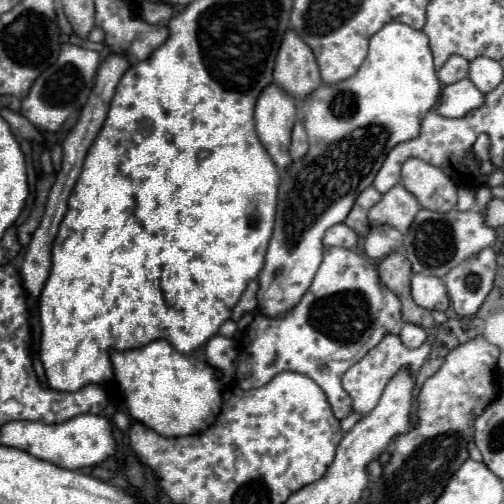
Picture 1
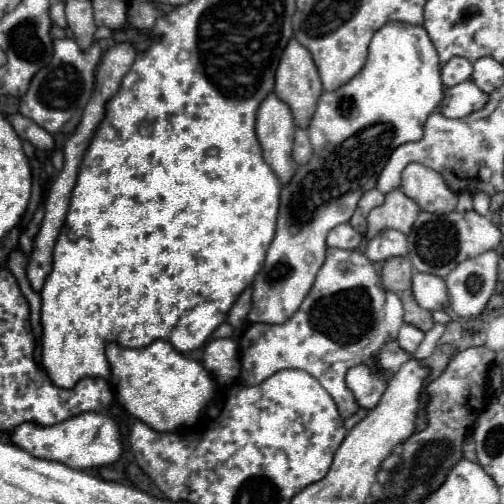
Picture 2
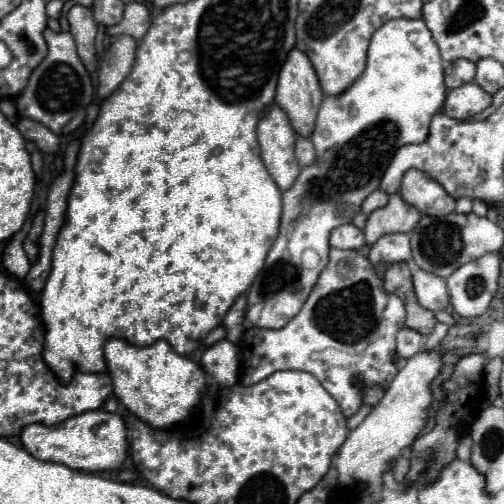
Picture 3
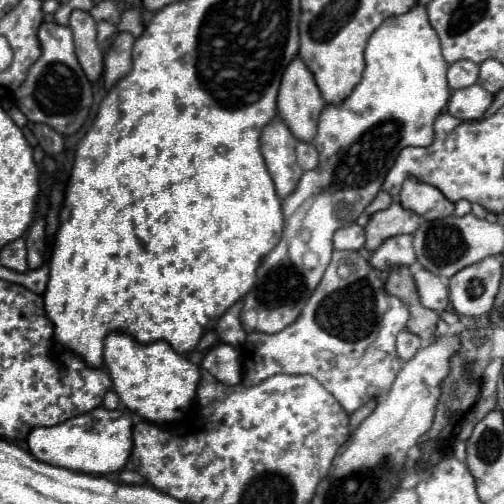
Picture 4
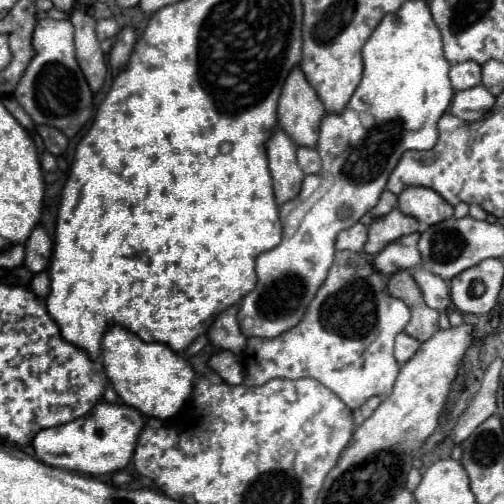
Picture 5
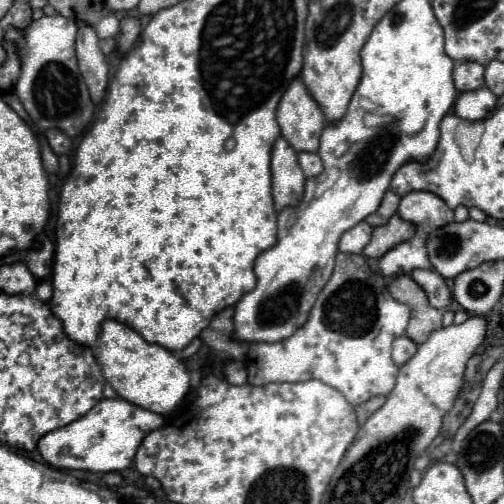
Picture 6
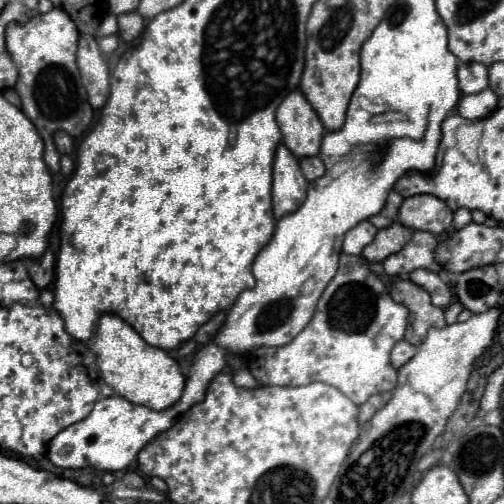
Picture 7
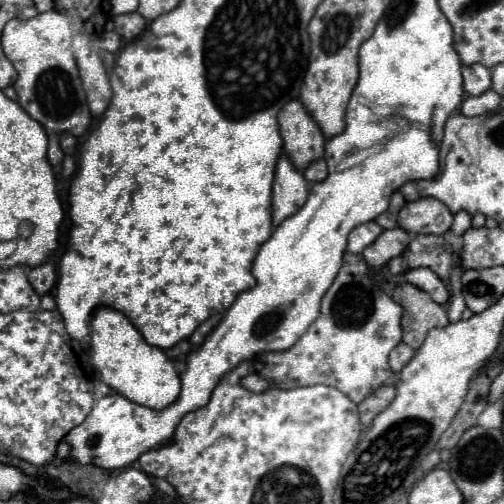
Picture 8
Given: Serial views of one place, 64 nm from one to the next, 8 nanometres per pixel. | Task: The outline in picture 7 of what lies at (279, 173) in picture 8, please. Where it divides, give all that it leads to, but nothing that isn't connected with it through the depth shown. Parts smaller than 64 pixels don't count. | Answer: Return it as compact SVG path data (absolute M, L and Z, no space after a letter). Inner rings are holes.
M280 144L274 160L274 184L272 184L272 206L274 218L280 220L288 212L296 212L304 202L308 180L304 178L298 160L292 152Z

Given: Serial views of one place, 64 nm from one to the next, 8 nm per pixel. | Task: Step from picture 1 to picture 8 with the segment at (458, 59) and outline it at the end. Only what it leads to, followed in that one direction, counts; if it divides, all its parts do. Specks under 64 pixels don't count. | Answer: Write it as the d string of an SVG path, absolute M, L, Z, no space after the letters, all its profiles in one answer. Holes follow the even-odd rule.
M472 64L472 66L464 66L462 68L464 74L464 90L470 96L478 96L484 94L490 86L492 86L492 76L490 70L482 64Z

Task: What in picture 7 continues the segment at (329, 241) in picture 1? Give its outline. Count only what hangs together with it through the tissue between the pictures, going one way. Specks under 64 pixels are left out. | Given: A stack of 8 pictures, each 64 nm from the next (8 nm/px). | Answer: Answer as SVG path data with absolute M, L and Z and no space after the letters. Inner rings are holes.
M366 220L366 222L360 222L356 228L352 228L352 230L346 234L346 240L344 240L342 250L344 250L346 254L356 254L356 256L362 254L364 246L368 246L368 244L374 240L376 232L378 232L378 228L372 226L368 220Z

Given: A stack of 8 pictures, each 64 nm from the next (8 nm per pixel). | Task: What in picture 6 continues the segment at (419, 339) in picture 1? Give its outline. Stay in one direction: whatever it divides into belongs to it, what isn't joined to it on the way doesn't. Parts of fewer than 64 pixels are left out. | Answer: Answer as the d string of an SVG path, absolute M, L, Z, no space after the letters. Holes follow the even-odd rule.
M406 336L396 338L396 340L394 340L394 348L392 348L392 360L394 360L394 364L396 364L396 366L402 366L404 362L408 362L408 360L414 356L416 348L418 348L418 346L416 346L412 340L408 340Z

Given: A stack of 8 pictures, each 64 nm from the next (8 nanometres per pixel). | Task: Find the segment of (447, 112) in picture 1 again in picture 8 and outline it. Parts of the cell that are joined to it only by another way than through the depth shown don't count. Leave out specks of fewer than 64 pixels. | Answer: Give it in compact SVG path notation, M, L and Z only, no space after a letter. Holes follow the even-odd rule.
M492 90L480 94L480 96L466 96L462 106L460 106L460 112L464 116L482 116L482 114L488 114L488 112L494 112L500 104L500 96Z

